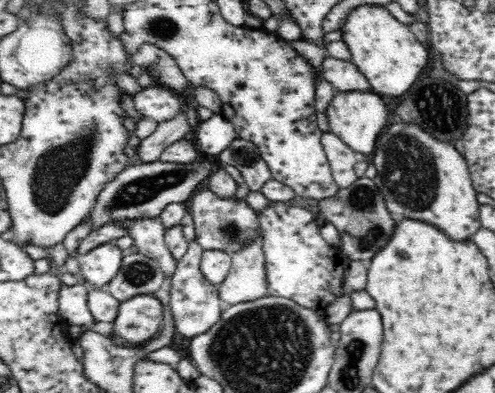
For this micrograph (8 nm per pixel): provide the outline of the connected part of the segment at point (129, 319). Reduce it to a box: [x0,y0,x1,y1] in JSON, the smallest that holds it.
[113,295,163,346]

